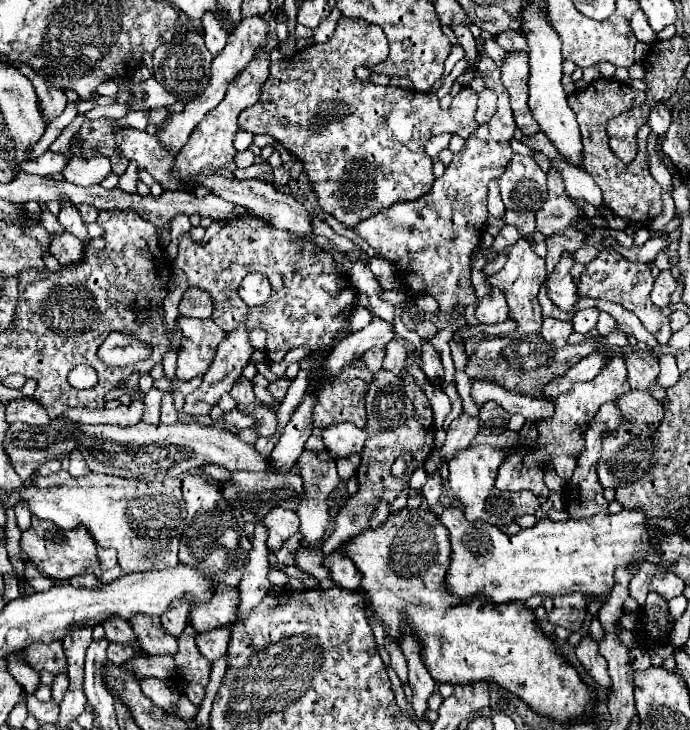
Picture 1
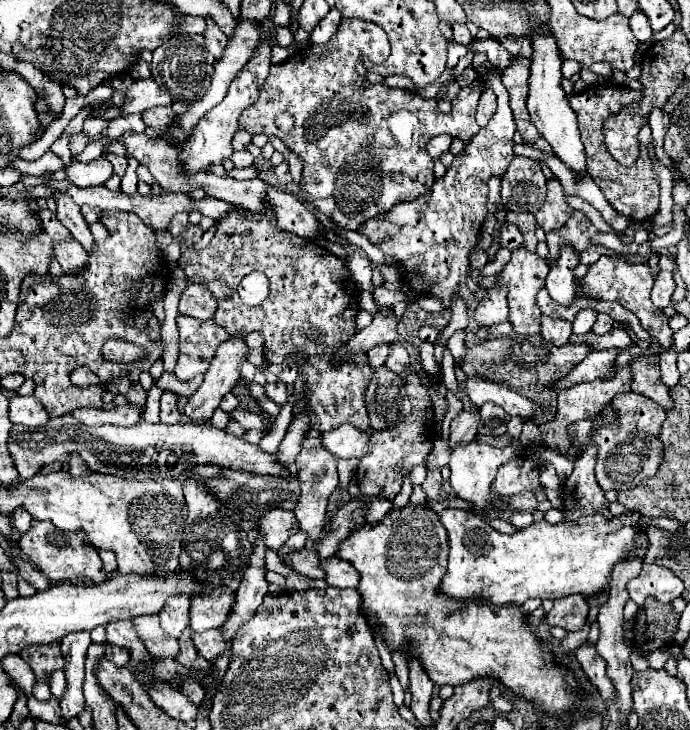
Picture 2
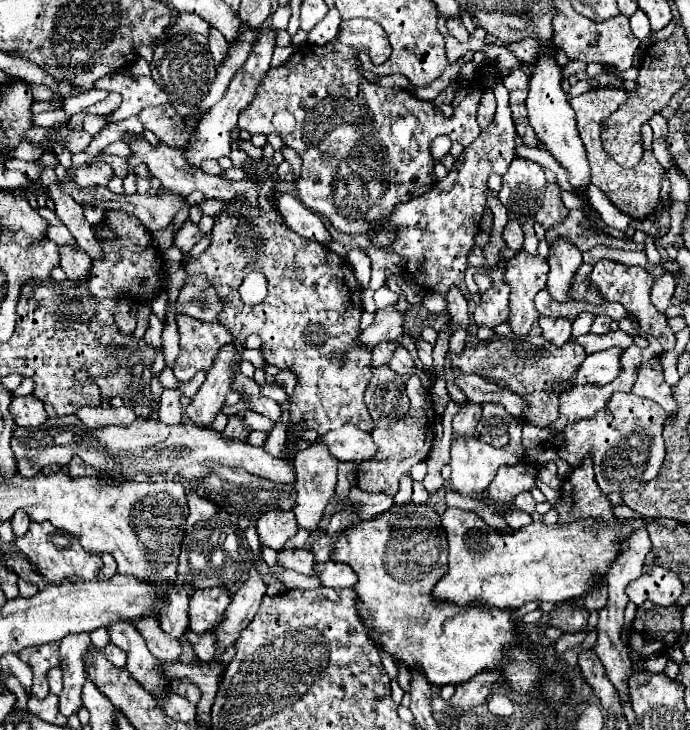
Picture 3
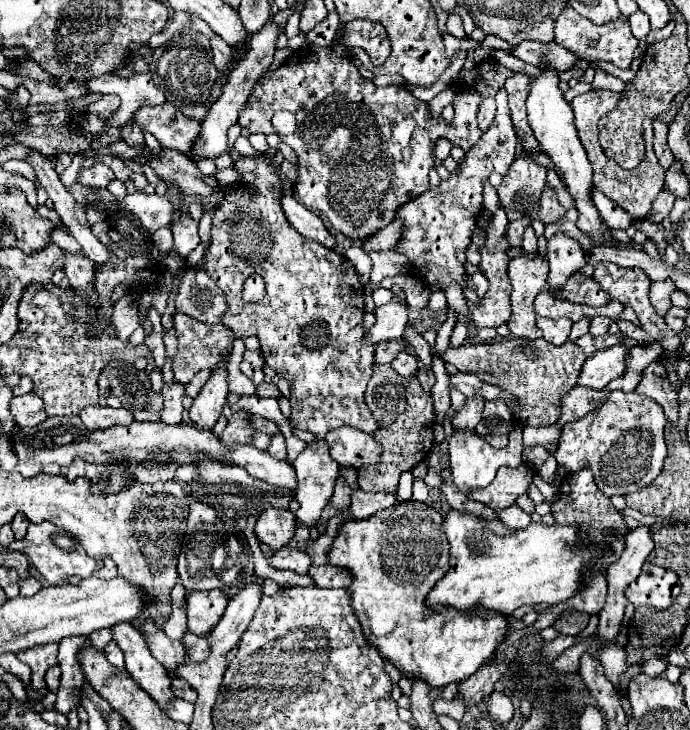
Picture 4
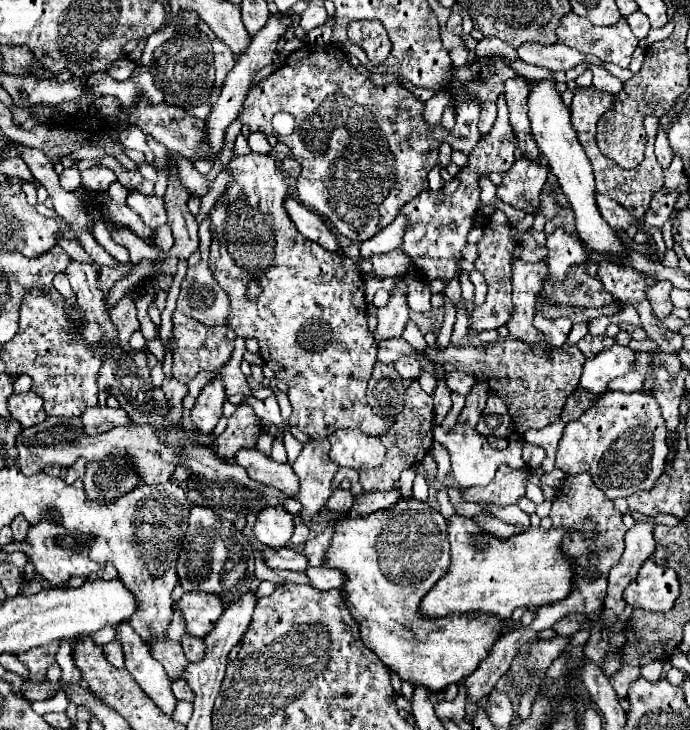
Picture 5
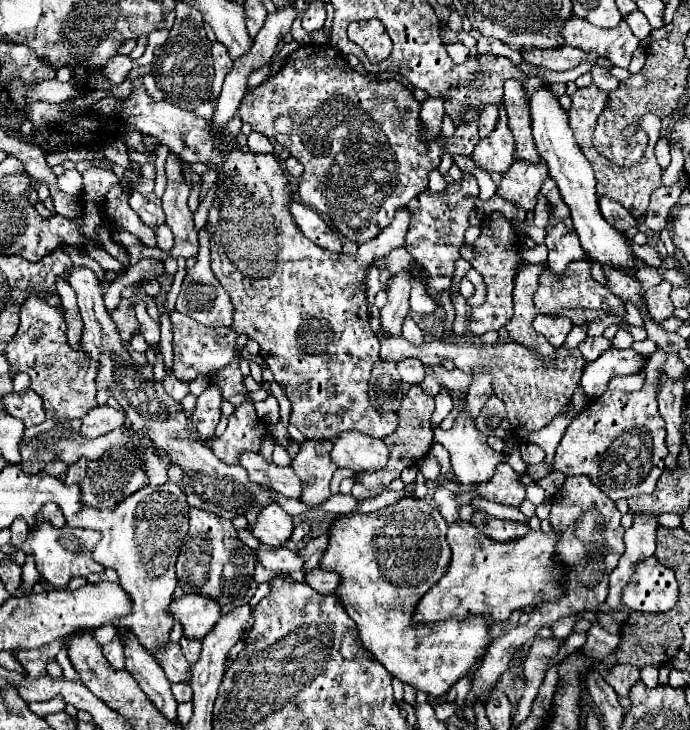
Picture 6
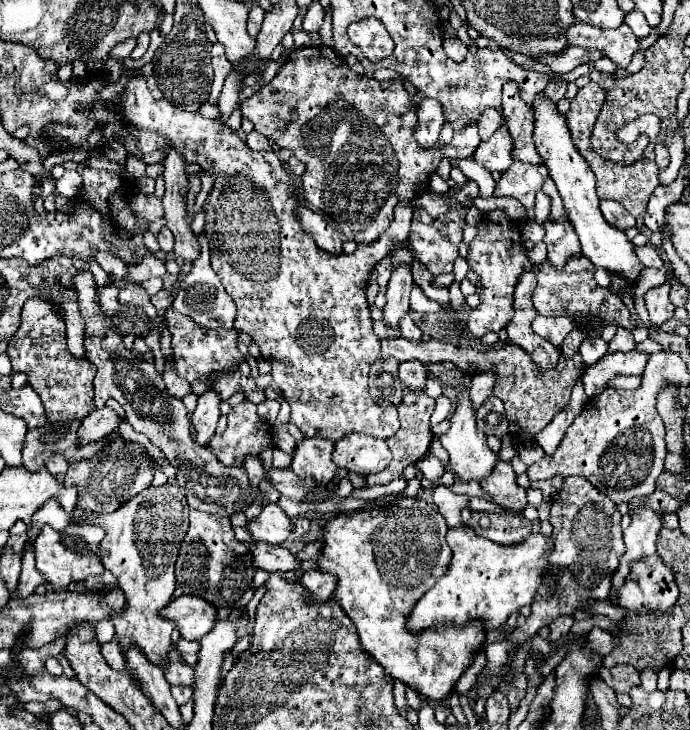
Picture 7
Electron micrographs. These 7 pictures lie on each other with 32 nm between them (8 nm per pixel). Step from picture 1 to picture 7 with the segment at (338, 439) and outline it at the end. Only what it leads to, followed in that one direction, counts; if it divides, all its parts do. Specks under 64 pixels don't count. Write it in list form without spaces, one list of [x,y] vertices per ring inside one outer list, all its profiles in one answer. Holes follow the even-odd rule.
[[[348,434],[334,448],[334,464],[362,476],[384,470],[392,460],[392,452],[384,440],[366,434]]]

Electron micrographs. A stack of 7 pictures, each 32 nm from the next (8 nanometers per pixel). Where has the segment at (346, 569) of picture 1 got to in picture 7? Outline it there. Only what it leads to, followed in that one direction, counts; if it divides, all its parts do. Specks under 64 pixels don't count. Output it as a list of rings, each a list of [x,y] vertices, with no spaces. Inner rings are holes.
[[[308,570],[300,576],[300,586],[306,590],[310,604],[322,604],[328,600],[336,588],[336,576],[324,574],[320,570]]]

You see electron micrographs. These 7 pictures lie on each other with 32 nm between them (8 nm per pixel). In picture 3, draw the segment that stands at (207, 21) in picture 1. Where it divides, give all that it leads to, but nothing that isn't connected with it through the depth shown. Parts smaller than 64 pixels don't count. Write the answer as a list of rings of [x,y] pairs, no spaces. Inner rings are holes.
[[[210,30],[210,52],[214,56],[214,62],[216,66],[220,66],[220,60],[224,60],[224,56],[228,54],[228,42],[224,40],[224,36],[218,32],[218,30]]]

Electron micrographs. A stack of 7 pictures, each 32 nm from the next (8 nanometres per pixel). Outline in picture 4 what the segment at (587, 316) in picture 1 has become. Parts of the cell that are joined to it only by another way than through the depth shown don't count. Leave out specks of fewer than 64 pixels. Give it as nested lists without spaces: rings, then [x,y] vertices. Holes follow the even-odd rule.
[[[582,318],[580,322],[576,322],[576,324],[572,326],[572,332],[570,332],[570,340],[572,340],[572,342],[576,342],[580,336],[588,334],[588,326],[590,326],[590,318]]]

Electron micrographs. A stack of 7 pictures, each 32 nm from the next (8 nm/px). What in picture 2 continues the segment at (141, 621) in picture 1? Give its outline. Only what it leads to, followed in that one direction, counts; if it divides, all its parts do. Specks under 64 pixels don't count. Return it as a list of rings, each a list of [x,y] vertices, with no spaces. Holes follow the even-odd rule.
[[[138,616],[132,620],[138,636],[144,640],[154,658],[176,658],[180,654],[178,640],[168,636],[158,622],[158,616]]]

